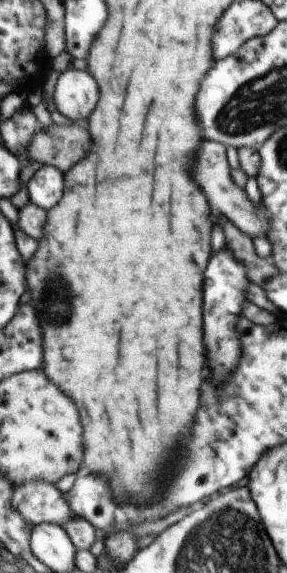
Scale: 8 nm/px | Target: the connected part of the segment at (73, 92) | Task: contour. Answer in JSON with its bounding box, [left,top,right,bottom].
[52,66,99,123]

